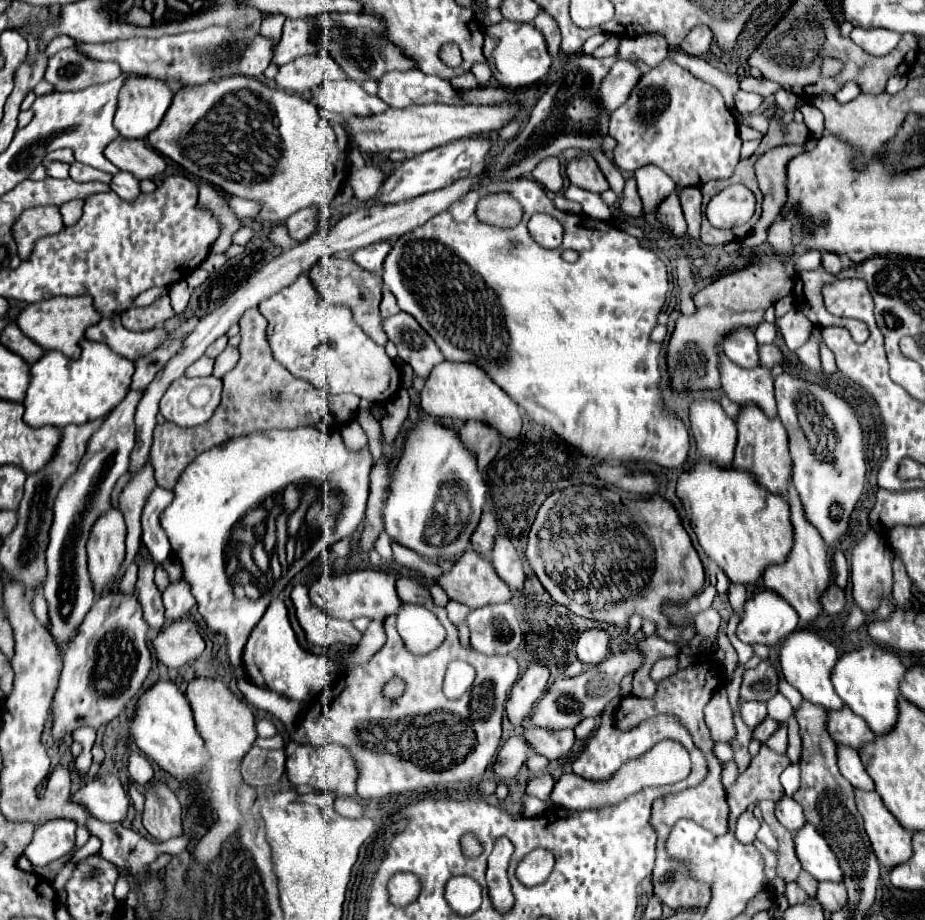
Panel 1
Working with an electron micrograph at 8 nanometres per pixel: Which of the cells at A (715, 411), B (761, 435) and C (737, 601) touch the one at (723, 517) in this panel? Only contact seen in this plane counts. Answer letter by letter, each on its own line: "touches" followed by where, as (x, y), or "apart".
A: touches (716, 463)
B: touches (757, 481)
C: touches (739, 583)

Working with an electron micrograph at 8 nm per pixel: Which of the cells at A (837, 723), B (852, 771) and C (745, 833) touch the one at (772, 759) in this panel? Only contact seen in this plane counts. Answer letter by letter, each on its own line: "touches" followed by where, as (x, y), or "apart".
A: apart
B: apart
C: touches (737, 820)

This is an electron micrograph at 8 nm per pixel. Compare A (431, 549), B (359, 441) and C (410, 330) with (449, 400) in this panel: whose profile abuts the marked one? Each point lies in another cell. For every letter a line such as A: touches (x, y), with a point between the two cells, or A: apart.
A: touches (436, 417)
B: apart
C: touches (433, 368)

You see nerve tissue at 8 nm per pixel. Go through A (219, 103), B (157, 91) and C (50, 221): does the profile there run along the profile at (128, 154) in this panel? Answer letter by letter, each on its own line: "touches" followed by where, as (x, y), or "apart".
A: touches (154, 148)
B: touches (132, 139)
C: apart

